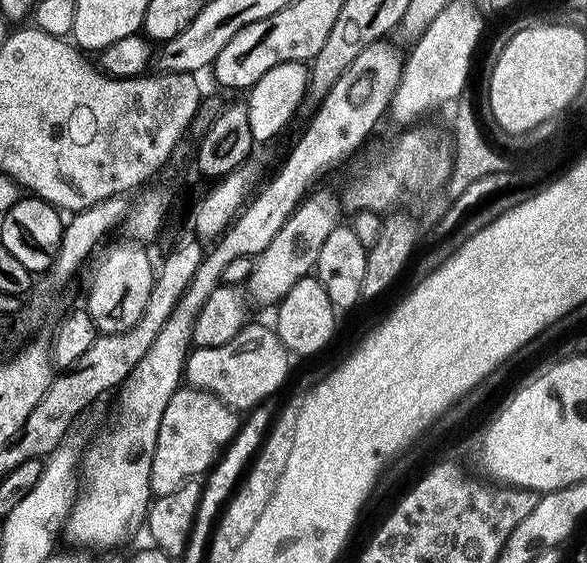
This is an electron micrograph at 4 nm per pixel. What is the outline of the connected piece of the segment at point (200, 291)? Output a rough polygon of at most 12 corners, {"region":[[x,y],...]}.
{"region":[[374,41],[317,102],[278,174],[209,246],[83,452],[63,538],[114,547],[152,500],[160,421],[194,323],[387,114],[403,54]]}

